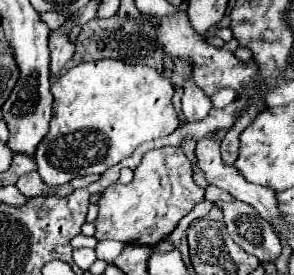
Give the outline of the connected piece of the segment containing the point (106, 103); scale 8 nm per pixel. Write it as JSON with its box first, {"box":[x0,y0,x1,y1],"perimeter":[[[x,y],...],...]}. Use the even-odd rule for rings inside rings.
{"box":[35,60,179,186],"perimeter":[[[97,60],[97,62],[83,62],[79,66],[73,66],[69,68],[61,78],[57,78],[53,84],[51,84],[51,94],[55,98],[53,102],[53,118],[51,118],[51,124],[49,124],[49,132],[47,136],[41,140],[41,144],[37,146],[35,150],[35,162],[37,162],[37,172],[41,174],[41,178],[45,180],[45,184],[49,186],[61,186],[61,184],[67,184],[71,182],[73,178],[77,176],[85,176],[85,174],[103,174],[105,170],[109,170],[111,166],[119,164],[123,158],[131,156],[135,152],[135,148],[139,148],[143,142],[151,142],[155,138],[161,138],[161,136],[169,136],[177,126],[179,126],[179,116],[173,108],[173,86],[169,82],[169,78],[161,76],[159,72],[155,72],[153,68],[149,66],[141,66],[141,64],[127,64],[123,60]]]}

